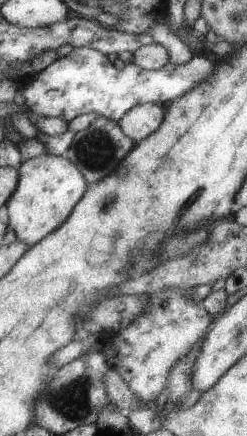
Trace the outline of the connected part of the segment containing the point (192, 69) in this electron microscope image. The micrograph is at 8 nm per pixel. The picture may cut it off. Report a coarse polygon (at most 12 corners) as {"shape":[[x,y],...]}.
{"shape":[[75,47],[23,76],[24,106],[70,122],[120,122],[140,103],[167,106],[212,78],[197,54],[182,66],[118,69]]}

